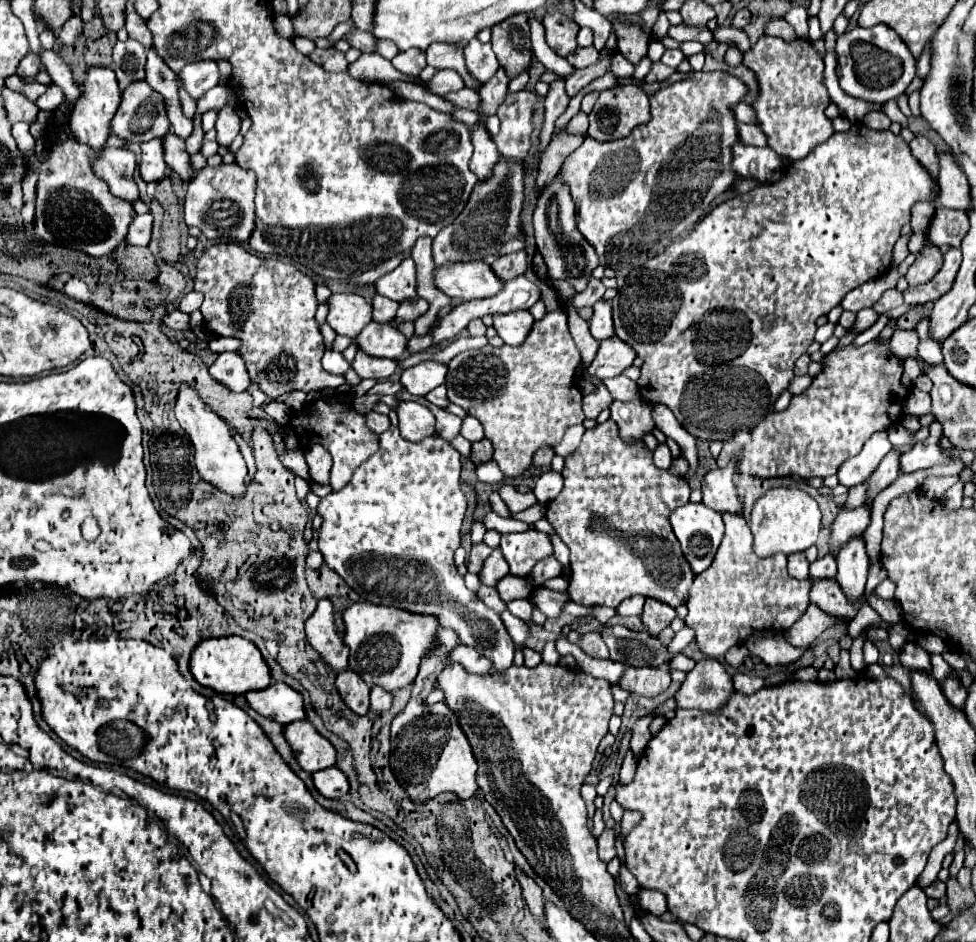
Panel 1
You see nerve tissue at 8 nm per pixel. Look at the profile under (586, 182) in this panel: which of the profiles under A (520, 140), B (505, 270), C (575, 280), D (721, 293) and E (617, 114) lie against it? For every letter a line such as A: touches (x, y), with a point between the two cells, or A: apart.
A: apart
B: apart
C: touches (575, 220)
D: touches (677, 238)
E: touches (630, 131)

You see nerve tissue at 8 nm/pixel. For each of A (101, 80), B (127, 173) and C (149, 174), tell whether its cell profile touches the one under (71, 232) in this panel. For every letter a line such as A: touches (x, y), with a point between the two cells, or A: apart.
A: touches (78, 141)
B: touches (106, 181)
C: apart

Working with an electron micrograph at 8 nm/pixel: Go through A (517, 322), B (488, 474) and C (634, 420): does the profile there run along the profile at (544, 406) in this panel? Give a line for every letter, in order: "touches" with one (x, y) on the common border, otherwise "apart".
A: touches (525, 338)
B: touches (498, 468)
C: apart

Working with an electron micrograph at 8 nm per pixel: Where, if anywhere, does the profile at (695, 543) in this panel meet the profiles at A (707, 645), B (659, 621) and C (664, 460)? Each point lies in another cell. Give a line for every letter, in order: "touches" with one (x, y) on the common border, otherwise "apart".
A: touches (717, 548)
B: apart
C: apart

